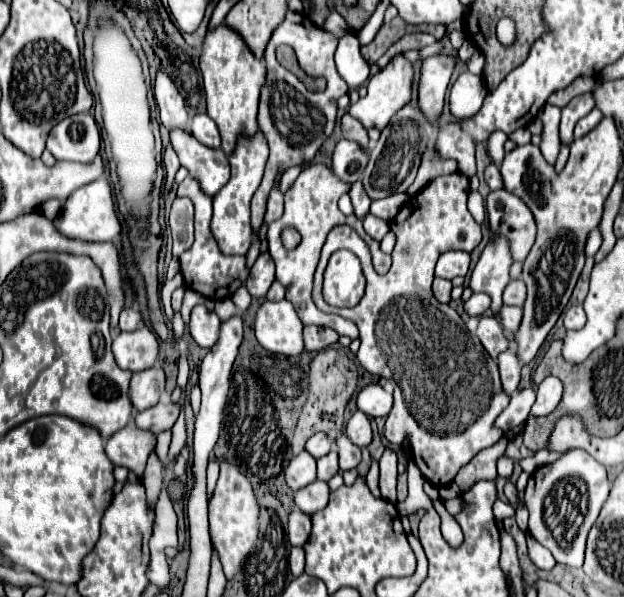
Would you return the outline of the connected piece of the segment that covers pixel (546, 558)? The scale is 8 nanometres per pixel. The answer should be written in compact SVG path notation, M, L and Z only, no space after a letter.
M527 536L527 548L529 548L529 558L537 568L551 570L555 566L555 558L539 542L535 542L535 538Z

